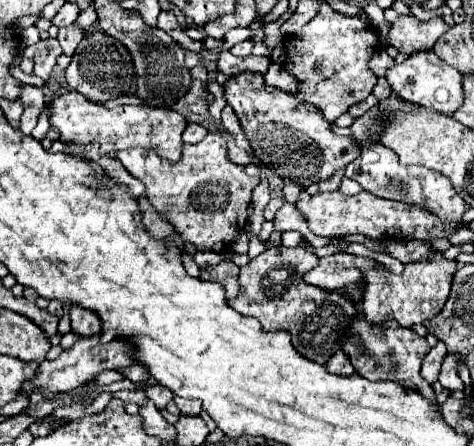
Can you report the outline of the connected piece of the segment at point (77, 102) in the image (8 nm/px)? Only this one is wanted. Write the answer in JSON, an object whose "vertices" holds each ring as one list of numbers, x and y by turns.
{"vertices":[[67,92,63,96,57,96,49,104,49,120,51,128,59,130,59,140,61,142,99,142,101,152,109,154,133,148,133,146,143,146,155,150,161,158,167,158,171,162,177,162,181,158,181,134,187,126,187,120,171,110,171,108,153,108,153,106,115,106,115,108,105,108,99,102,91,102,85,96,77,92]]}

